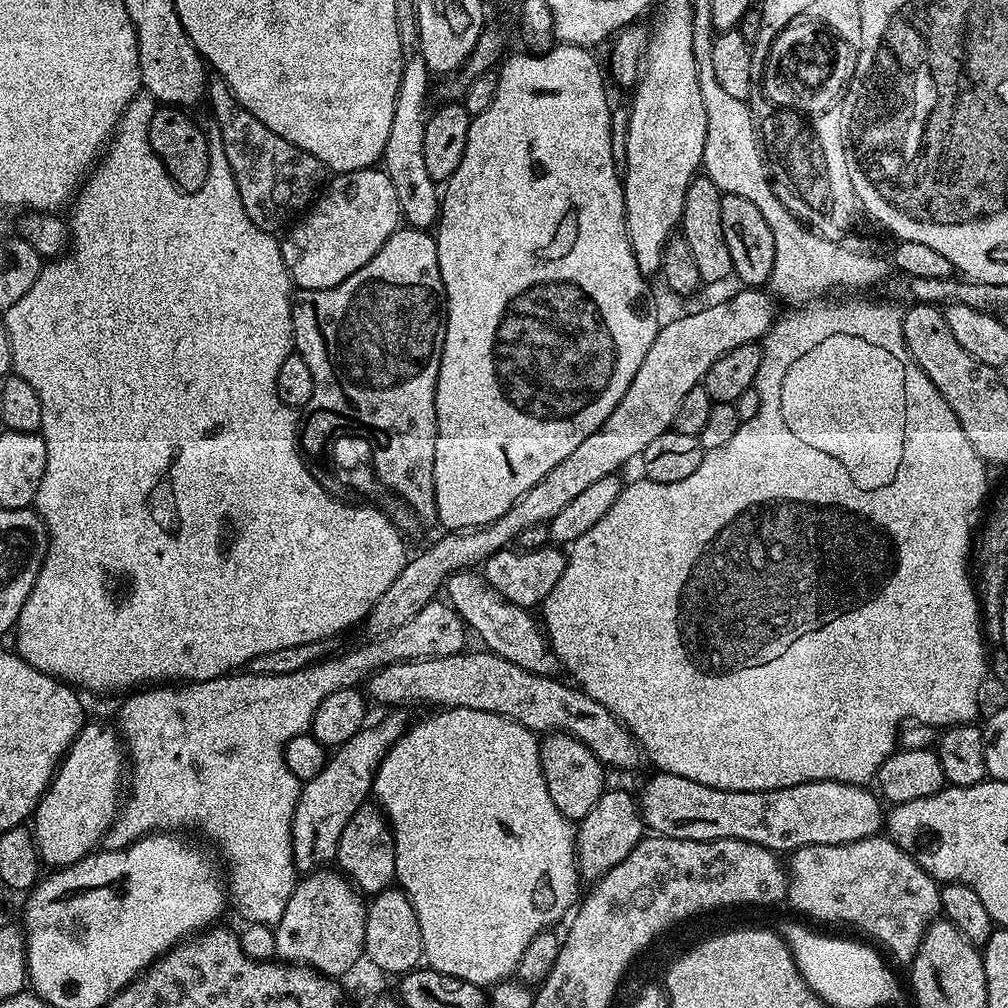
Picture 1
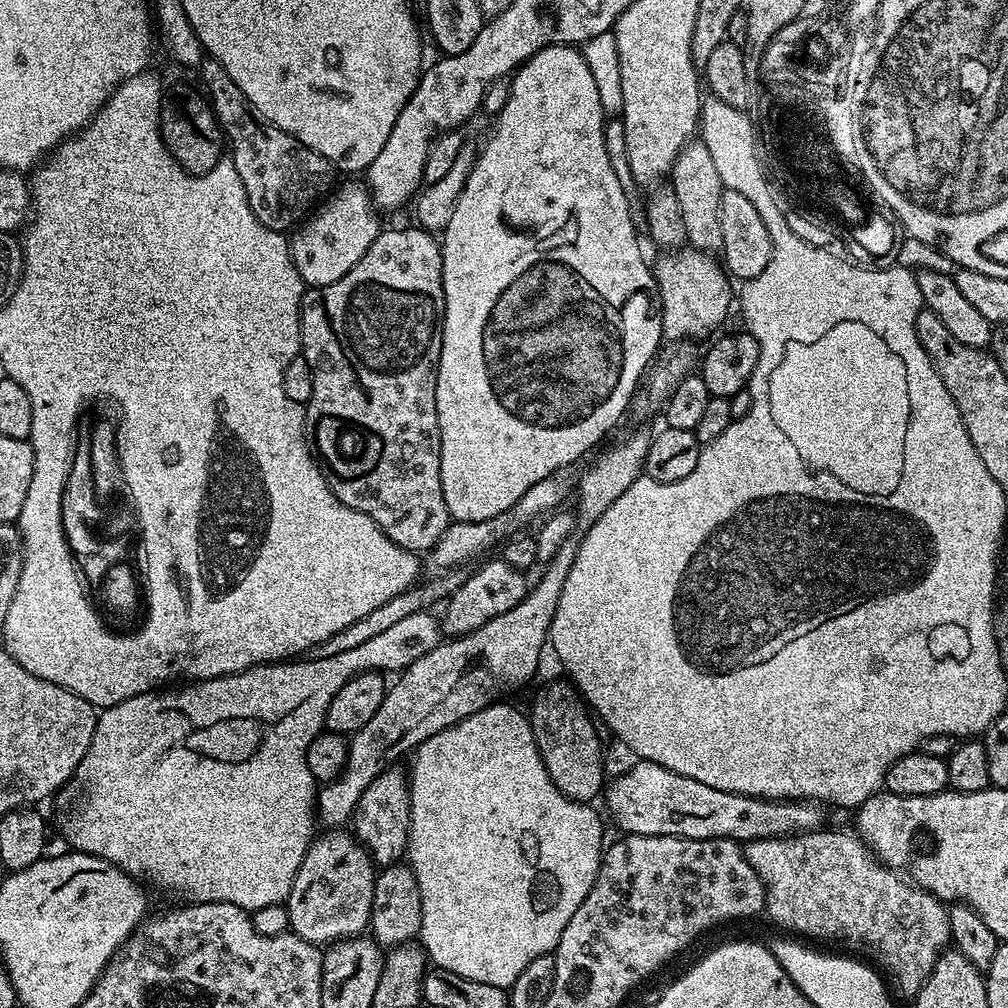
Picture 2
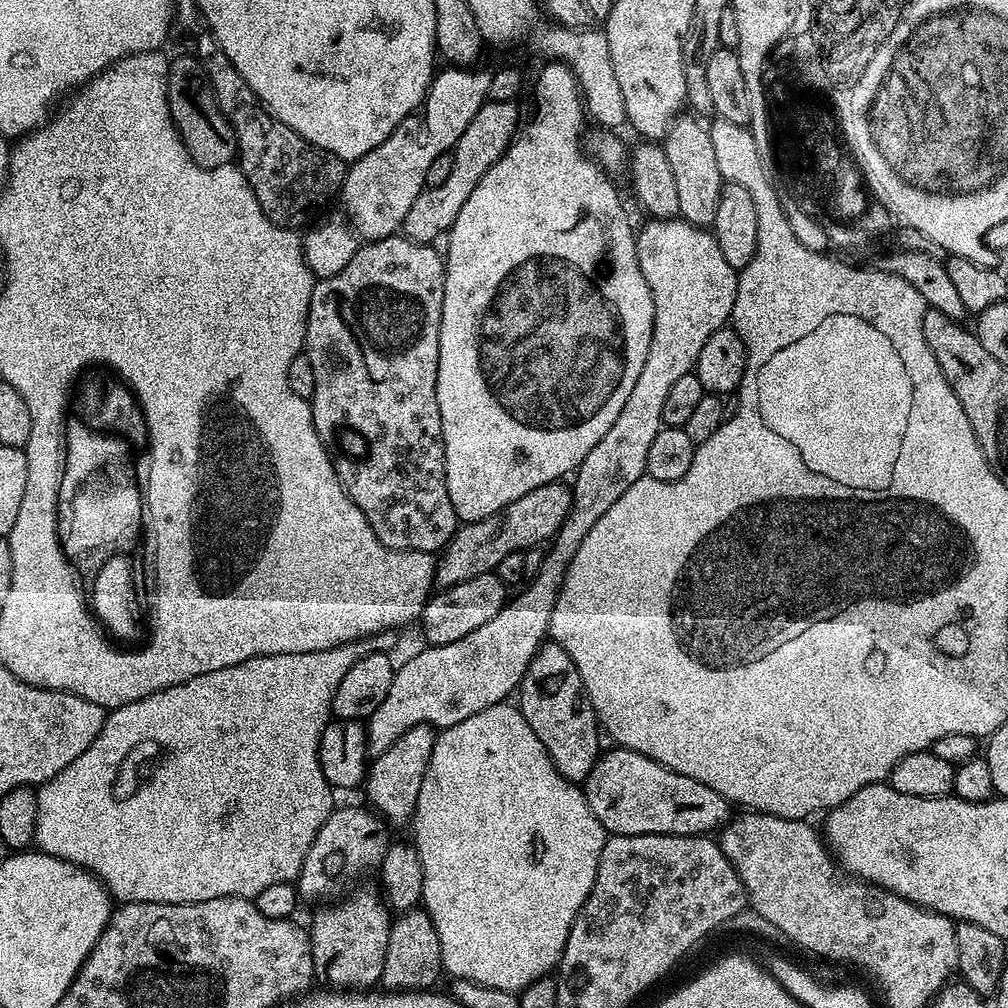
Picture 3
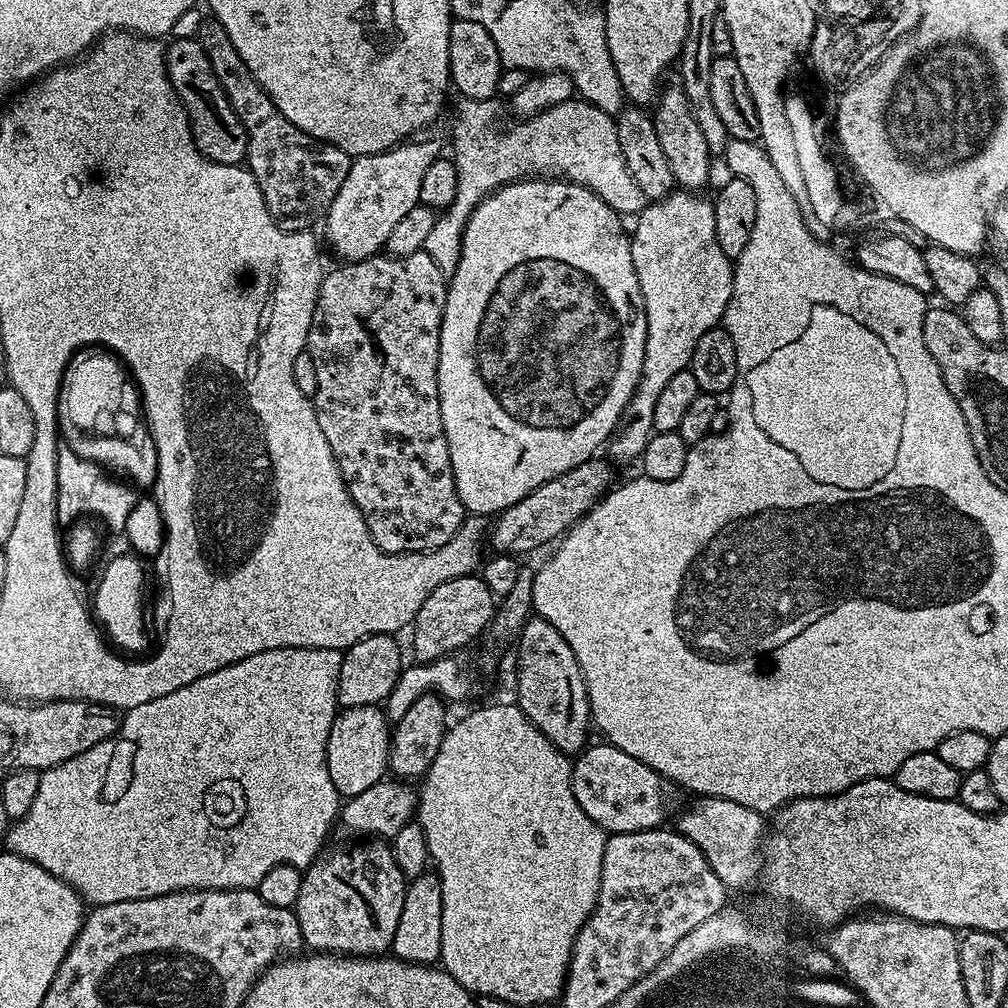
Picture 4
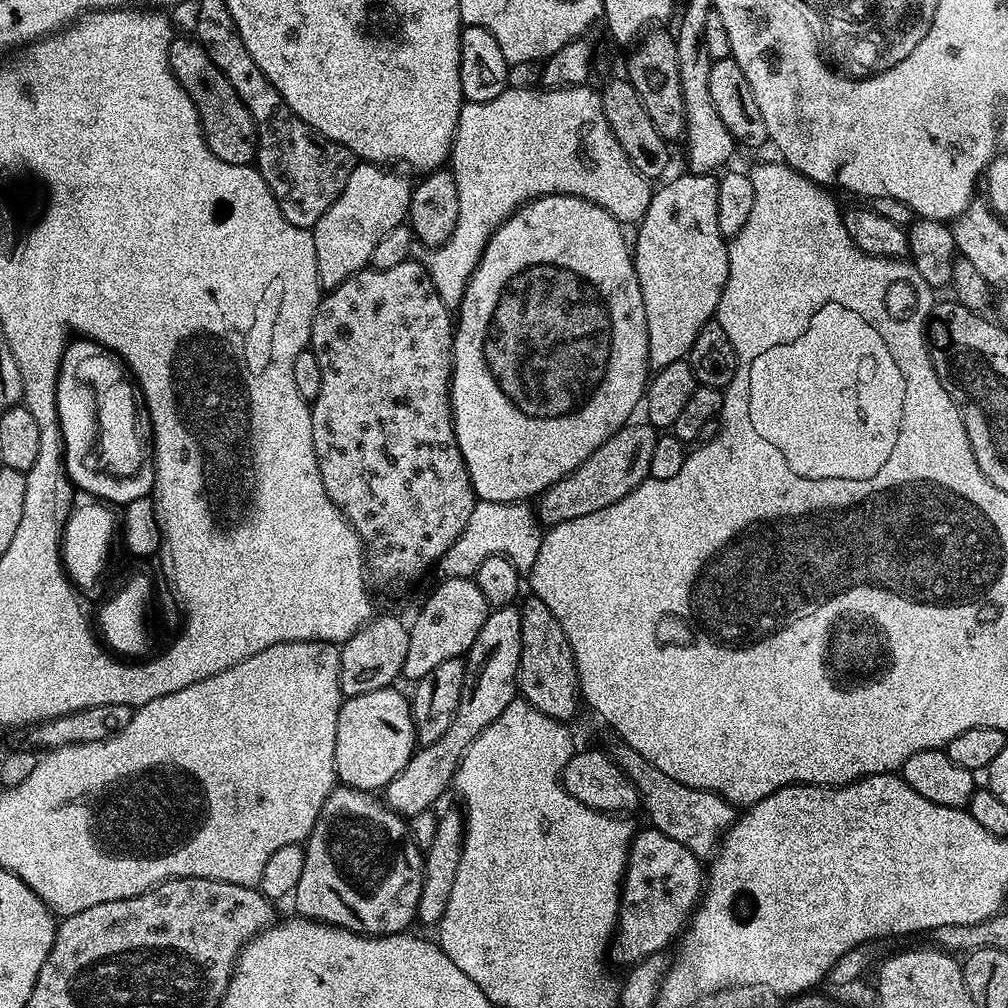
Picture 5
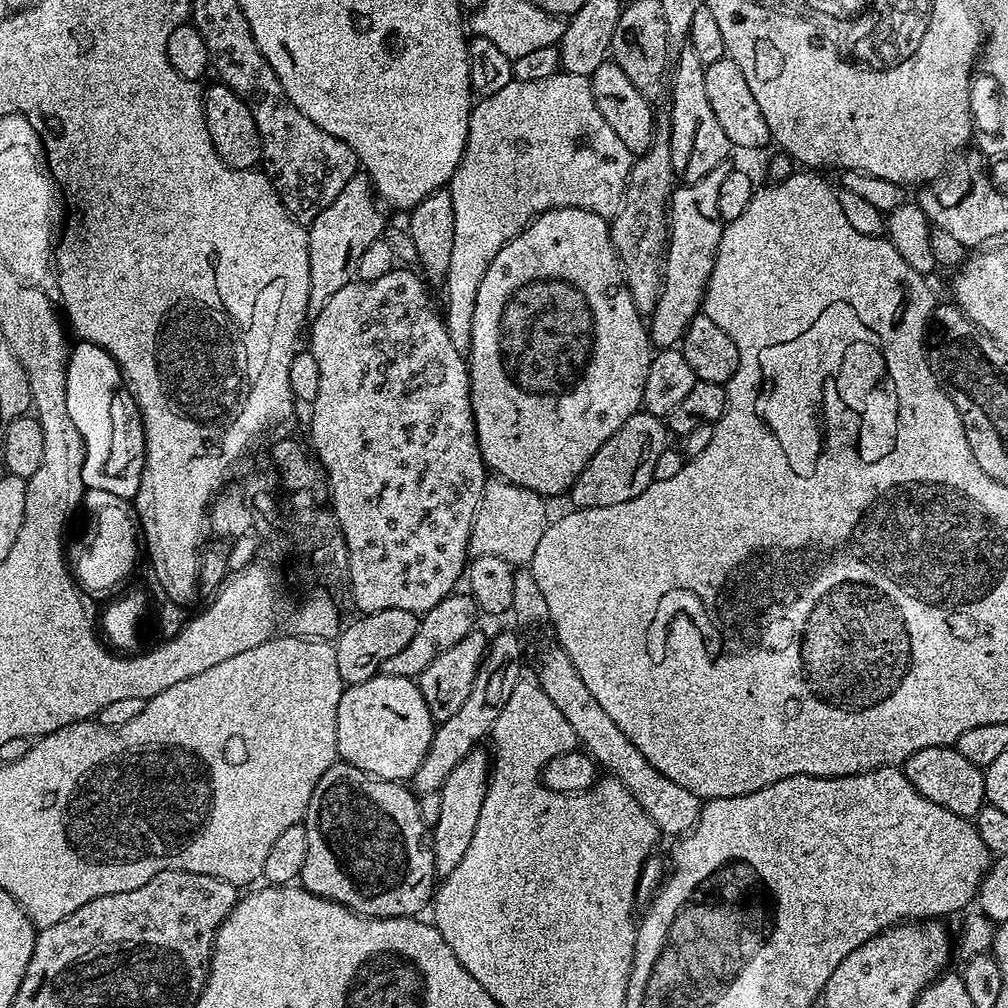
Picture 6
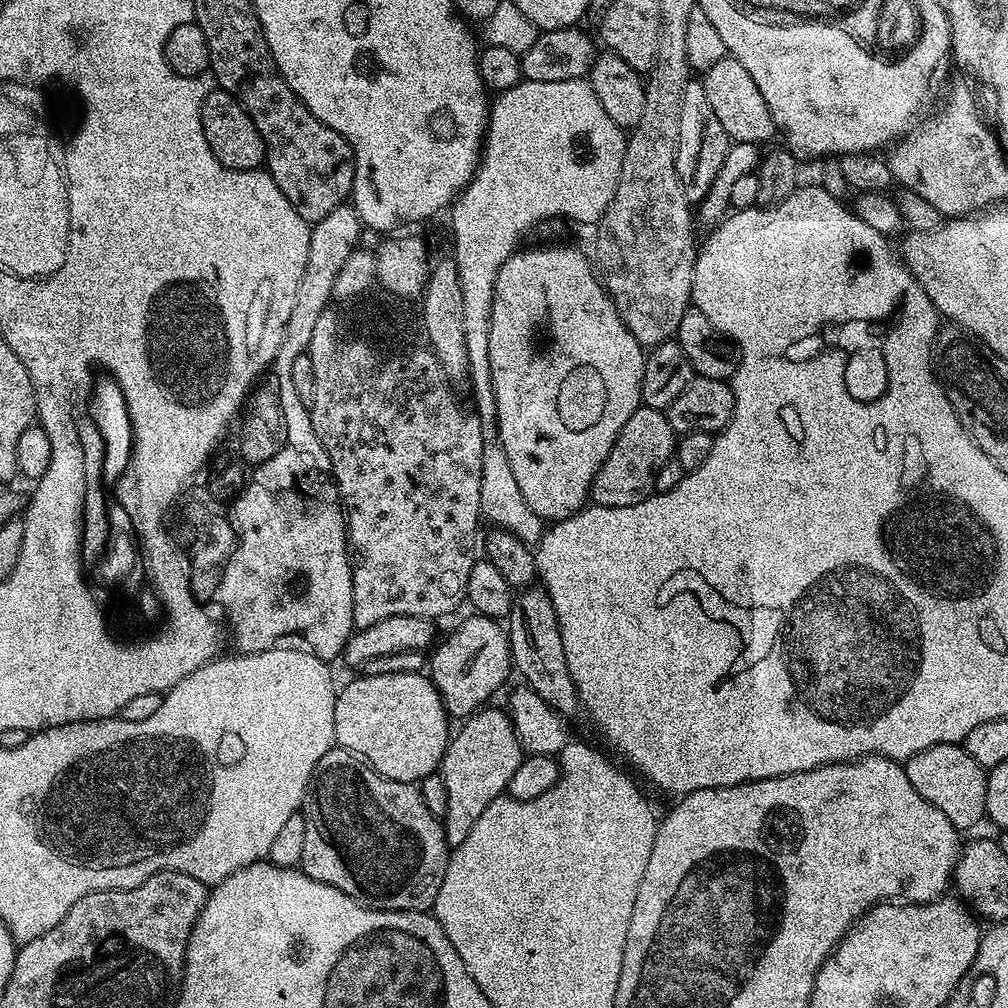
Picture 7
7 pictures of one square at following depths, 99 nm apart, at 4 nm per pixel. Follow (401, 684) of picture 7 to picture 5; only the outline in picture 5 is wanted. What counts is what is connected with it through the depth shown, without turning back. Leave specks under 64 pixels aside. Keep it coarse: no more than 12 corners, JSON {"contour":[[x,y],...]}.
{"contour":[[389,686],[341,703],[336,779],[375,793],[418,741],[409,697]]}

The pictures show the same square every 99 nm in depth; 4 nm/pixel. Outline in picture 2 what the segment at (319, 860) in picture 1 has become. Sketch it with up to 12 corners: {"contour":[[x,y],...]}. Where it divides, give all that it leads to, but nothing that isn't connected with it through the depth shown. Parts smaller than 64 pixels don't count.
{"contour":[[580,549],[514,610],[388,684],[316,797],[328,830],[378,774],[536,672]]}

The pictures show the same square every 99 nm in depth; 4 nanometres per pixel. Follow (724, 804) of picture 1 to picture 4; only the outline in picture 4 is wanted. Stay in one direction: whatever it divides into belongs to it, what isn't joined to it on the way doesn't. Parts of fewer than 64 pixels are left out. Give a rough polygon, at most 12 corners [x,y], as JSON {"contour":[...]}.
{"contour":[[607,742],[575,757],[578,806],[608,834],[661,827],[665,781]]}

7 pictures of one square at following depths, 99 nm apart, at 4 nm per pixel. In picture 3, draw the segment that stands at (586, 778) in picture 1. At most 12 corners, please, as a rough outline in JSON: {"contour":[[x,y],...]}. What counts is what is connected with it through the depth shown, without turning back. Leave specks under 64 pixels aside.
{"contour":[[558,642],[534,654],[518,707],[558,774],[582,782],[602,728]]}

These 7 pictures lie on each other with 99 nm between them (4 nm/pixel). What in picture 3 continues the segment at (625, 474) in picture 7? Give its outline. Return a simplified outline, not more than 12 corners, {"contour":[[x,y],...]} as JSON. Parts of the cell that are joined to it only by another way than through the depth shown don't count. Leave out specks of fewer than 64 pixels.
{"contour":[[557,482],[461,523],[435,587],[493,571],[551,541],[571,505]]}

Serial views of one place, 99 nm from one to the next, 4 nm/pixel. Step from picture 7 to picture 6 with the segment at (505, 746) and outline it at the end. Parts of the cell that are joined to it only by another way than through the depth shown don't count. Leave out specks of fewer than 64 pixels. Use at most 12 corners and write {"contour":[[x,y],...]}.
{"contour":[[466,754],[440,788],[432,827],[437,877],[474,839],[490,756]]}

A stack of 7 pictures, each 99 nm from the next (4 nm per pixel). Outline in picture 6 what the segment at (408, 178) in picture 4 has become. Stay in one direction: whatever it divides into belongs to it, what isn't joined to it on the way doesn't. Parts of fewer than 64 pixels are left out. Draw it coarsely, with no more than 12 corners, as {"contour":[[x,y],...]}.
{"contour":[[358,174],[308,226],[309,317],[351,284],[384,216]]}

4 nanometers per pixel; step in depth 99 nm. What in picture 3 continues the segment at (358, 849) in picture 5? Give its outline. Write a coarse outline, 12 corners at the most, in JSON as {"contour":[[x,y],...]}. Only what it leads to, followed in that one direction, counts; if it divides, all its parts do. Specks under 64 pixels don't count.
{"contour":[[375,887],[310,923],[315,979],[380,984],[393,917]]}

